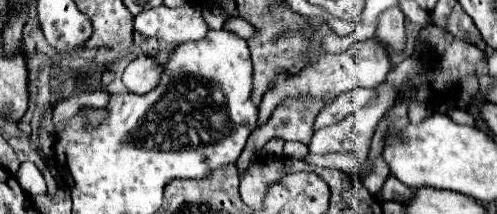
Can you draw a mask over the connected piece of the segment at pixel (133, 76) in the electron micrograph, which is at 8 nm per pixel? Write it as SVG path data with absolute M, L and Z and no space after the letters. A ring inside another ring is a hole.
M138 55L124 71L122 81L128 91L132 93L148 93L158 85L162 73L162 65L154 63L148 55Z

